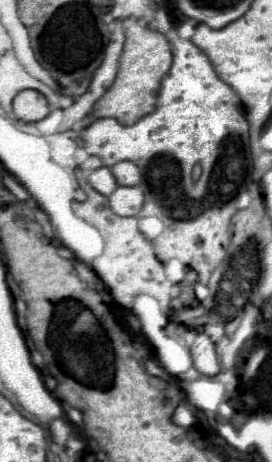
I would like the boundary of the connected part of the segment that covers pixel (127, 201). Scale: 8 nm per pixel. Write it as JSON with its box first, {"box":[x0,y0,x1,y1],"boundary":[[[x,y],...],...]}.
{"box":[110,186,144,216],"boundary":[[[118,186],[110,194],[110,208],[118,216],[138,216],[144,204],[144,192],[138,186]]]}

